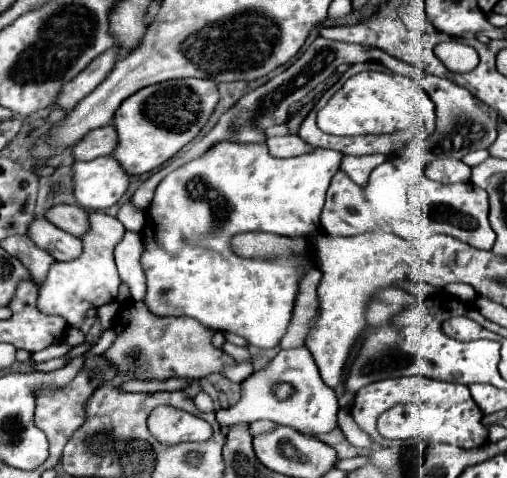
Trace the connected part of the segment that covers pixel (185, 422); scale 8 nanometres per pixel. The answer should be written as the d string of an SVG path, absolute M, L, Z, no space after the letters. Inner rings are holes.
M158 406L148 416L150 432L162 440L162 444L178 442L202 442L210 438L210 424L190 412L178 410L174 406Z

